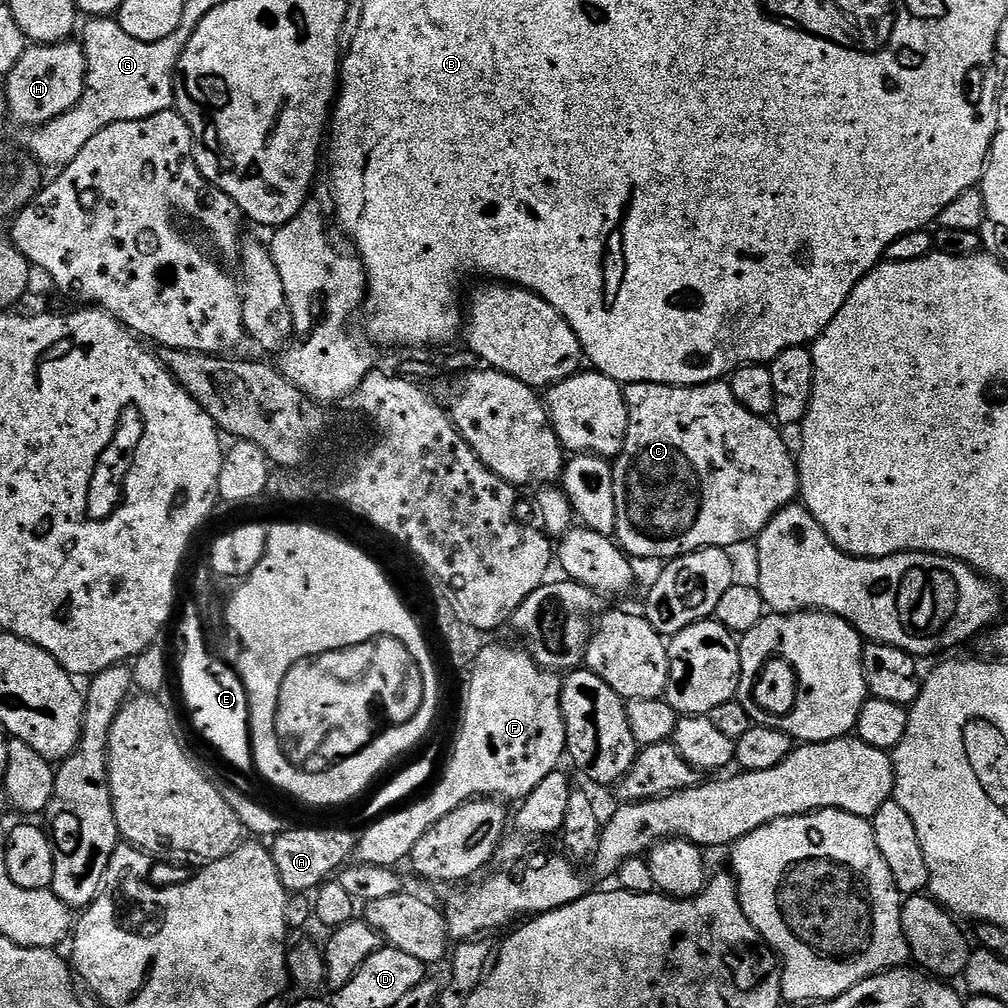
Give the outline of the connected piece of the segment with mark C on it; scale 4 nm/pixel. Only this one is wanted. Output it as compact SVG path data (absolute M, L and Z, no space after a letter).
M713 382L695 386L630 384L624 388L624 401L628 407L626 442L620 455L615 457L612 464L614 502L618 506L615 539L633 561L660 560L659 562L667 562L703 548L732 550L735 544L740 544L743 540L755 541L761 530L797 499L800 491L800 470L793 449L792 452L788 449L787 442L780 437L779 430L781 431L781 429L771 419L750 414L750 410L746 410L746 406L742 406L738 402L738 398L734 398L731 383Z

